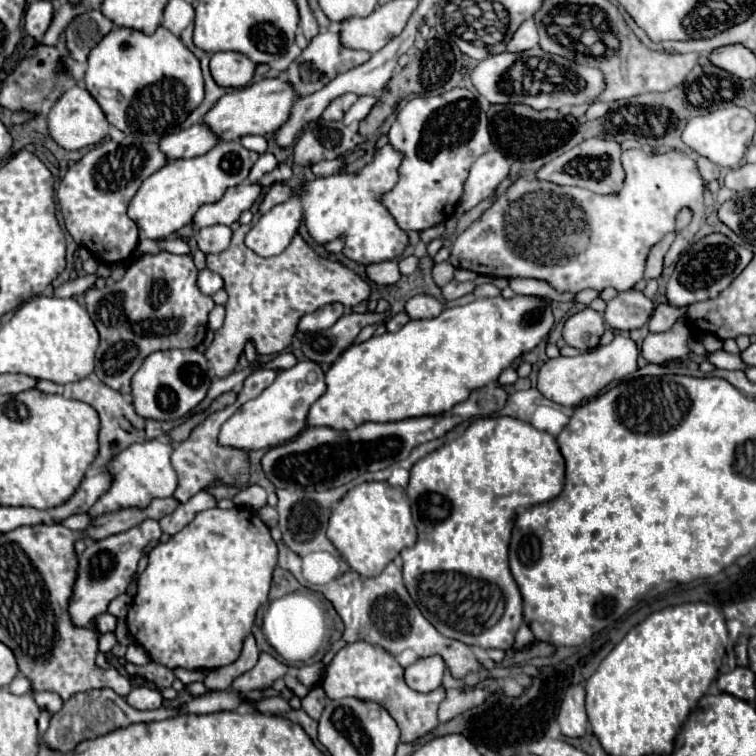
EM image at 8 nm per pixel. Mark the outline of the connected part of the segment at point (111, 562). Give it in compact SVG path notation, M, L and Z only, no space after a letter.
M149 519L129 531L107 537L109 541L101 539L101 541L87 543L87 549L79 555L79 571L77 571L79 577L75 581L73 597L69 603L69 615L75 625L79 627L87 625L91 619L107 611L107 605L111 603L111 599L125 593L127 585L131 583L131 577L137 571L137 563L143 555L143 549L147 547L149 541L157 541L159 537L161 537L159 523Z

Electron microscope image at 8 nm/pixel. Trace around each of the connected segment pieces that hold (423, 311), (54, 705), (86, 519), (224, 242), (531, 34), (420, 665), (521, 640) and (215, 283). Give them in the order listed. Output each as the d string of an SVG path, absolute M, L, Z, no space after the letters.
M417 295L405 303L405 313L409 315L409 319L431 319L437 317L441 311L443 305L431 295Z
M45 691L45 693L33 693L33 697L35 697L37 705L41 709L47 709L49 713L57 713L63 707L63 701L61 701L61 697L57 693Z
M79 513L79 515L71 515L71 517L63 519L61 523L65 527L69 527L71 531L85 531L93 523L93 517L89 517L89 513Z
M211 225L199 231L197 245L199 249L209 255L209 253L221 253L229 247L231 241L231 229L227 225Z
M527 19L527 21L523 21L521 27L515 31L513 39L511 39L509 45L507 45L507 51L519 53L519 51L537 47L537 43L539 43L539 33L537 33L535 21L533 21L533 19Z
M429 655L423 659L417 659L413 665L405 669L405 681L411 689L429 693L441 685L445 673L445 661L441 655Z
M523 623L521 629L519 629L517 635L515 635L515 645L513 645L513 649L525 649L525 647L529 647L533 641L535 641L535 637L533 637L529 625Z
M203 269L203 271L199 271L199 275L197 275L197 287L201 289L201 293L213 295L213 293L217 293L219 289L223 289L223 279L221 279L217 273L213 273L213 271L209 271L209 269Z

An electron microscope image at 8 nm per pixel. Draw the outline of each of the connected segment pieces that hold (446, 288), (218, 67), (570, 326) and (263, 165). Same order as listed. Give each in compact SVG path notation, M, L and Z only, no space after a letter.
M478 275L473 281L467 281L467 283L459 283L459 281L449 281L447 285L443 285L441 287L441 295L447 299L447 301L453 301L453 299L459 299L459 297L463 297L463 295L469 295L469 293L473 293L473 287L478 285L479 281L492 282L493 277Z
M215 53L211 57L211 75L221 87L245 87L255 71L255 63L243 53Z
M585 307L567 319L563 327L563 339L567 345L583 351L595 347L603 331L605 331L603 315L593 311L591 307Z
M263 153L263 155L257 159L257 163L253 165L253 169L251 169L251 173L249 173L249 181L251 181L251 183L257 183L265 173L271 173L275 167L277 167L275 155L273 155L273 153Z

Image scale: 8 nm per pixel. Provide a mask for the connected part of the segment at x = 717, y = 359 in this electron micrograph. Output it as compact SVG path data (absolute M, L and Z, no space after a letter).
M713 351L713 353L707 353L707 361L719 369L745 369L743 361L739 355L733 355L733 353L727 353L727 351Z

